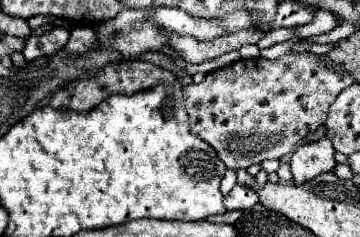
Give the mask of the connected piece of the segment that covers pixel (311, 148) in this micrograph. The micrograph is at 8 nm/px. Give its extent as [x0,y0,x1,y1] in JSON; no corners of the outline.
[290,137,336,185]

